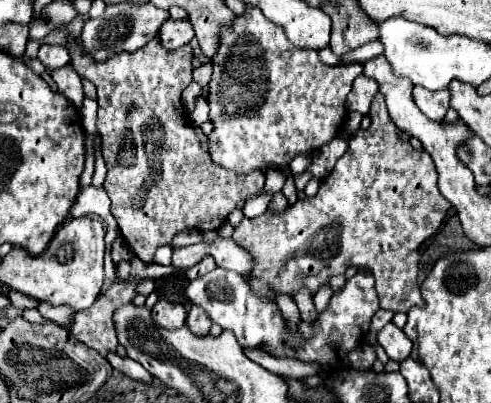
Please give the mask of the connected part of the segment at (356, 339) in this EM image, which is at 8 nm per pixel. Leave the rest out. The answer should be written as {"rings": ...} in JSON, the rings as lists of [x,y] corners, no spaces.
{"rings":[[[219,267],[213,269],[211,273],[203,275],[201,279],[187,283],[185,297],[191,305],[201,307],[213,319],[213,323],[221,325],[223,331],[231,331],[237,337],[237,341],[241,343],[241,347],[259,347],[261,345],[267,353],[271,353],[275,357],[295,357],[299,361],[319,361],[321,363],[319,375],[327,375],[331,371],[331,353],[335,353],[335,357],[341,361],[339,367],[347,365],[345,353],[349,353],[351,349],[355,349],[361,343],[361,339],[369,331],[371,315],[375,315],[375,311],[379,309],[375,281],[369,273],[363,273],[363,271],[359,271],[355,277],[347,279],[347,283],[343,285],[343,289],[339,293],[333,293],[327,311],[319,313],[317,325],[313,329],[309,325],[301,323],[297,335],[291,335],[285,329],[277,303],[255,297],[249,291],[249,285],[243,279],[243,275],[239,275],[235,271],[225,271]]]}

